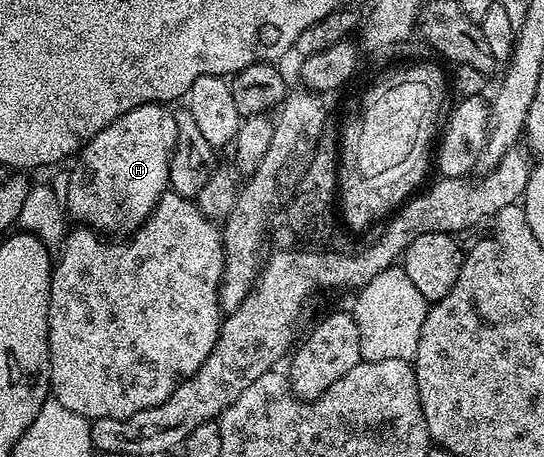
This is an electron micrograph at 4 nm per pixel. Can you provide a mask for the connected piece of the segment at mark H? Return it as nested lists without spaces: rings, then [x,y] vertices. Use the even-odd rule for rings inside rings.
[[[166,103],[142,104],[121,114],[93,137],[74,161],[75,169],[67,180],[67,196],[65,192],[70,219],[107,238],[130,237],[168,191],[169,162],[178,141],[179,124]]]

